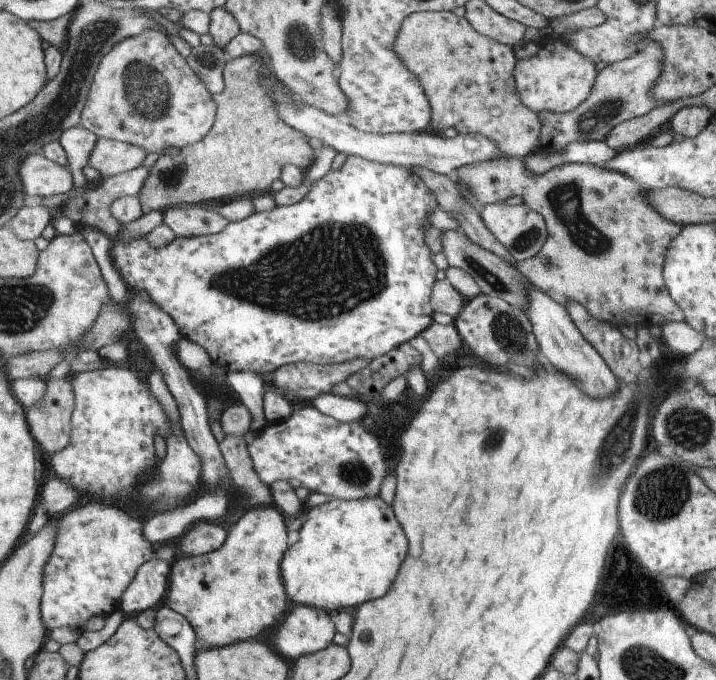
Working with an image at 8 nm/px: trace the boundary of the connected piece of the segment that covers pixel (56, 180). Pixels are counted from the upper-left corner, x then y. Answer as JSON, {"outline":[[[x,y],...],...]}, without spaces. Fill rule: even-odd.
{"outline":[[[35,152],[25,159],[20,175],[30,200],[60,197],[74,187],[70,167],[49,160],[43,152]]]}

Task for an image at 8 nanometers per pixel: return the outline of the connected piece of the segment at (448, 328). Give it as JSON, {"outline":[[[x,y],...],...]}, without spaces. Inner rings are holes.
{"outline":[[[437,322],[422,333],[432,352],[441,360],[451,356],[463,346],[462,336],[455,324],[443,325]]]}

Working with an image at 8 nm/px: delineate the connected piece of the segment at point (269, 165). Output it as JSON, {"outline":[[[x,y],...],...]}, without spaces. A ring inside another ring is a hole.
{"outline":[[[256,54],[234,58],[224,70],[226,87],[222,93],[213,95],[217,103],[217,114],[214,127],[207,137],[195,145],[187,145],[176,156],[160,156],[151,167],[150,177],[146,180],[139,194],[144,214],[151,211],[165,211],[168,208],[201,204],[201,202],[217,202],[217,200],[233,200],[261,194],[271,190],[273,182],[281,178],[287,165],[295,165],[309,170],[316,161],[316,145],[310,136],[293,128],[278,113],[274,98],[262,85],[262,71],[266,64]]]}

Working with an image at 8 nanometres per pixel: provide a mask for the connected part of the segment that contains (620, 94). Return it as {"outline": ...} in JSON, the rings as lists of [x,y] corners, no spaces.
{"outline":[[[654,41],[644,51],[629,59],[606,65],[596,78],[595,90],[580,107],[568,113],[540,114],[542,133],[535,154],[561,153],[576,142],[604,141],[607,138],[606,134],[622,122],[651,113],[663,104],[663,101],[659,101],[652,94],[654,88],[659,85],[663,72],[664,50]]]}

